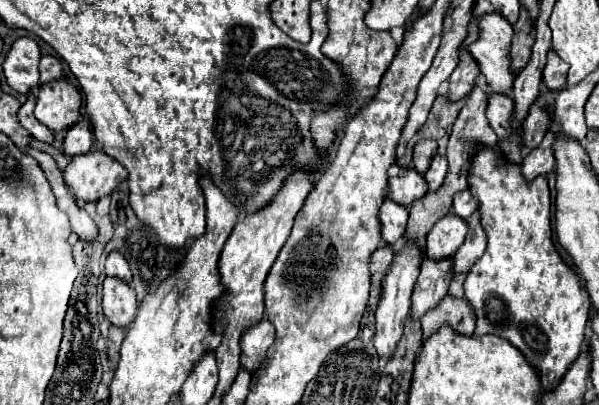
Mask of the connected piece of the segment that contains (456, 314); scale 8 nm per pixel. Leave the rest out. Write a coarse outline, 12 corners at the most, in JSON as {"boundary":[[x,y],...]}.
{"boundary":[[446,295],[422,319],[424,339],[440,325],[474,333],[474,313],[466,299]]}

